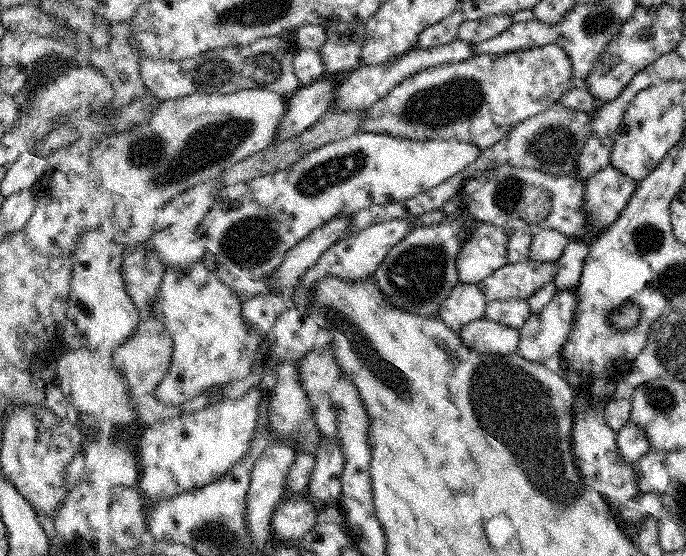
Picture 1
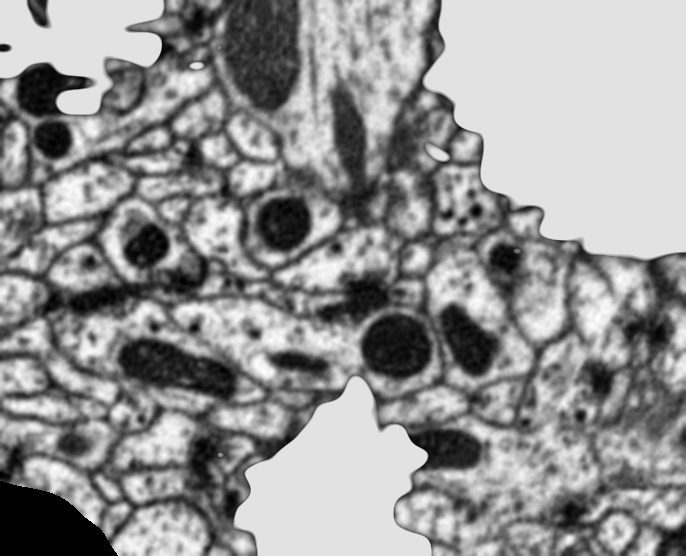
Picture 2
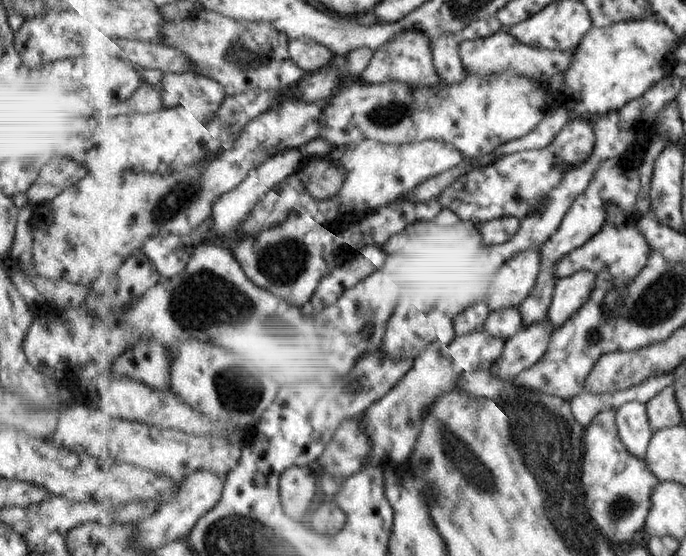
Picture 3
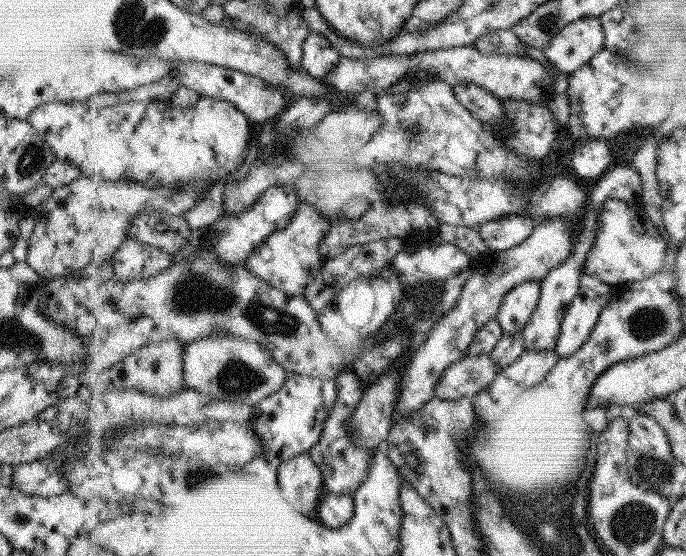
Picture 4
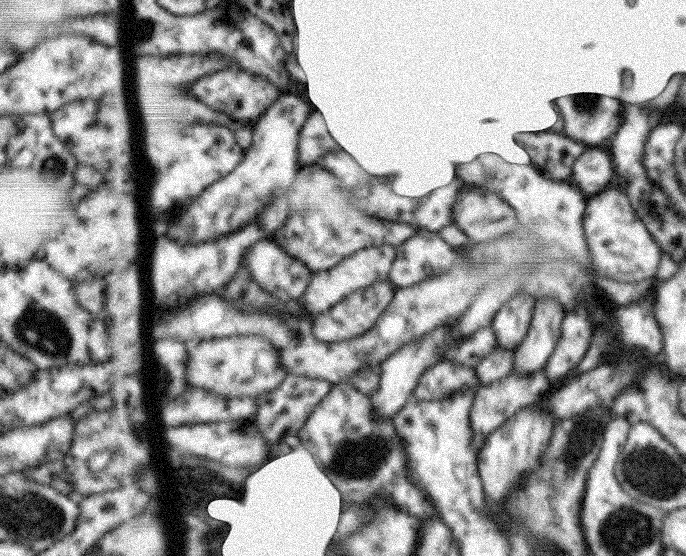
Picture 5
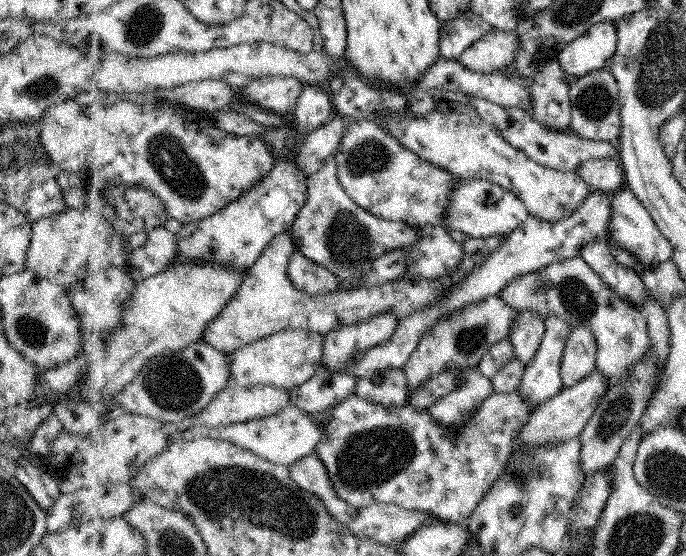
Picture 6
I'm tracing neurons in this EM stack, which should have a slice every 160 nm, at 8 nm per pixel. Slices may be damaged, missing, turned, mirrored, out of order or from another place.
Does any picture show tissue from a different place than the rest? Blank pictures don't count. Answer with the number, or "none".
none

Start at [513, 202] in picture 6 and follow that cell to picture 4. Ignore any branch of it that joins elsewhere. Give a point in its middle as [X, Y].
[501, 235]

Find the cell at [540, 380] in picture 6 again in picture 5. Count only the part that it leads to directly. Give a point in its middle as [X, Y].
[533, 355]

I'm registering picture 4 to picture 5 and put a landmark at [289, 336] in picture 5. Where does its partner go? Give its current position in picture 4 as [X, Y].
[304, 335]

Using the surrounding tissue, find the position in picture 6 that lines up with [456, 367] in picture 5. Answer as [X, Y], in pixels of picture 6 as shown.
[466, 366]

